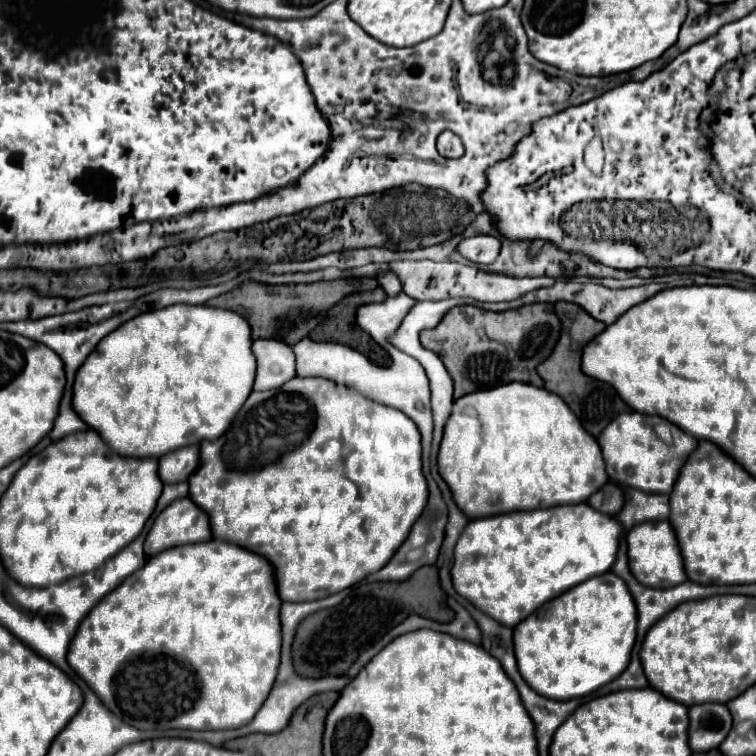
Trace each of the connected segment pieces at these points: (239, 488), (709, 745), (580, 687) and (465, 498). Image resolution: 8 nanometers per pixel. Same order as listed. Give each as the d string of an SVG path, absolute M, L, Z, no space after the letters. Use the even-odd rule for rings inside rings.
M295 377L279 389L251 393L241 411L235 415L231 427L217 441L203 441L199 445L199 457L201 457L199 467L187 481L189 497L193 499L193 503L199 503L199 507L203 507L207 515L211 515L213 539L229 541L233 545L239 545L251 553L265 557L275 571L277 595L281 601L287 603L329 597L385 567L387 559L391 559L391 555L401 547L403 539L409 535L411 525L421 515L429 495L427 481L421 471L421 435L415 423L407 419L407 415L403 415L401 411L363 397L357 389L335 385L333 381L319 377L307 377L307 379Z
M701 703L689 707L689 747L703 753L719 747L731 729L731 713L723 703Z
M611 571L591 577L543 603L513 629L515 659L521 677L539 695L573 699L619 677L635 643L637 611L623 579Z
M507 383L459 397L445 423L437 467L453 493L455 505L469 519L581 503L607 483L605 463L595 437L583 429L575 413L559 395L527 383Z

